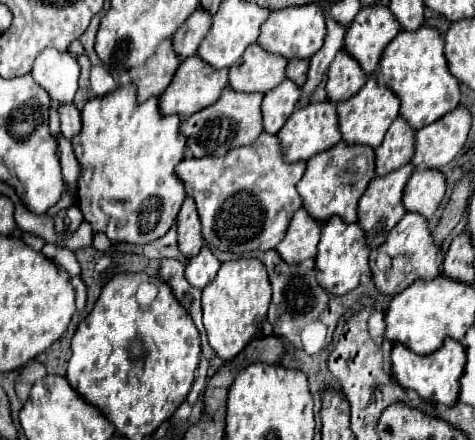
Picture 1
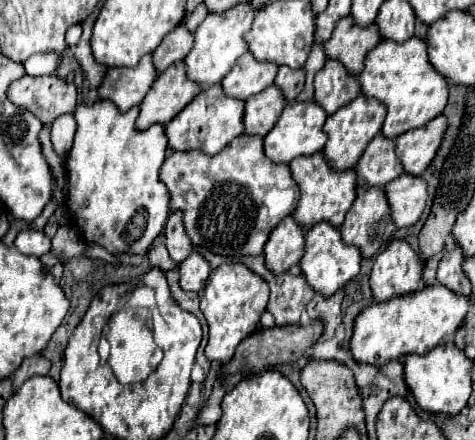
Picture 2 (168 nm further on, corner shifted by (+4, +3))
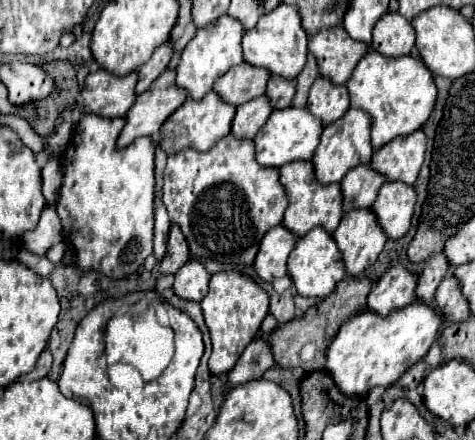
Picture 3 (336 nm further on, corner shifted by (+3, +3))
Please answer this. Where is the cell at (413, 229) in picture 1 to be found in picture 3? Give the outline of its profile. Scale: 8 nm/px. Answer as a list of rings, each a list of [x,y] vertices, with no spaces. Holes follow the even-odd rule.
[[[393,259],[387,271],[381,275],[367,299],[367,309],[387,315],[393,309],[405,307],[415,301],[417,275],[405,269],[397,259]]]

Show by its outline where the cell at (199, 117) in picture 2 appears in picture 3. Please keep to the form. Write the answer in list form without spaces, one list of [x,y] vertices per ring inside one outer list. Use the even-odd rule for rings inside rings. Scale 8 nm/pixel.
[[[209,91],[203,99],[187,99],[161,127],[161,139],[159,147],[171,155],[183,149],[197,149],[197,151],[209,151],[221,137],[229,135],[231,123],[235,117],[235,107],[225,103],[215,91]]]

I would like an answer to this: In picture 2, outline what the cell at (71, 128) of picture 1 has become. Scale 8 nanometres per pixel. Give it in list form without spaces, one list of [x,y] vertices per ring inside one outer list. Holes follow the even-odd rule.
[[[24,75],[8,87],[8,99],[32,111],[42,123],[52,123],[62,113],[76,109],[76,87],[58,75]]]

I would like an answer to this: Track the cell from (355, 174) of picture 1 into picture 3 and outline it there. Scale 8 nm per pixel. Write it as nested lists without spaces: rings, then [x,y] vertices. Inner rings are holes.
[[[293,161],[293,163],[287,163],[285,167],[281,167],[279,171],[281,171],[281,183],[285,185],[285,191],[289,195],[289,207],[285,211],[283,225],[299,237],[317,225],[323,225],[329,233],[333,233],[343,217],[341,185],[339,183],[335,183],[335,185],[319,183],[311,161]]]

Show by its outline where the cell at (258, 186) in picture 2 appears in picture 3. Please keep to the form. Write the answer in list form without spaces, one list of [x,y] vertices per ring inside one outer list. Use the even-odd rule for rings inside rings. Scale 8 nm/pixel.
[[[231,133],[217,141],[207,153],[195,149],[185,149],[175,155],[169,155],[167,167],[163,173],[163,201],[169,213],[171,223],[177,223],[189,243],[191,257],[195,259],[213,259],[229,265],[245,263],[251,265],[259,251],[263,235],[283,221],[283,213],[289,205],[285,187],[279,181],[279,169],[259,167],[255,159],[253,139],[237,139]]]

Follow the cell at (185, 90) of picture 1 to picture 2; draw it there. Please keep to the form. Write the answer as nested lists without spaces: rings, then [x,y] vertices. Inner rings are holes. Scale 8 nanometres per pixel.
[[[174,63],[156,77],[144,101],[140,103],[140,115],[134,125],[136,131],[144,131],[154,123],[166,125],[198,93],[200,85],[188,81],[188,77],[184,75],[184,63]]]

